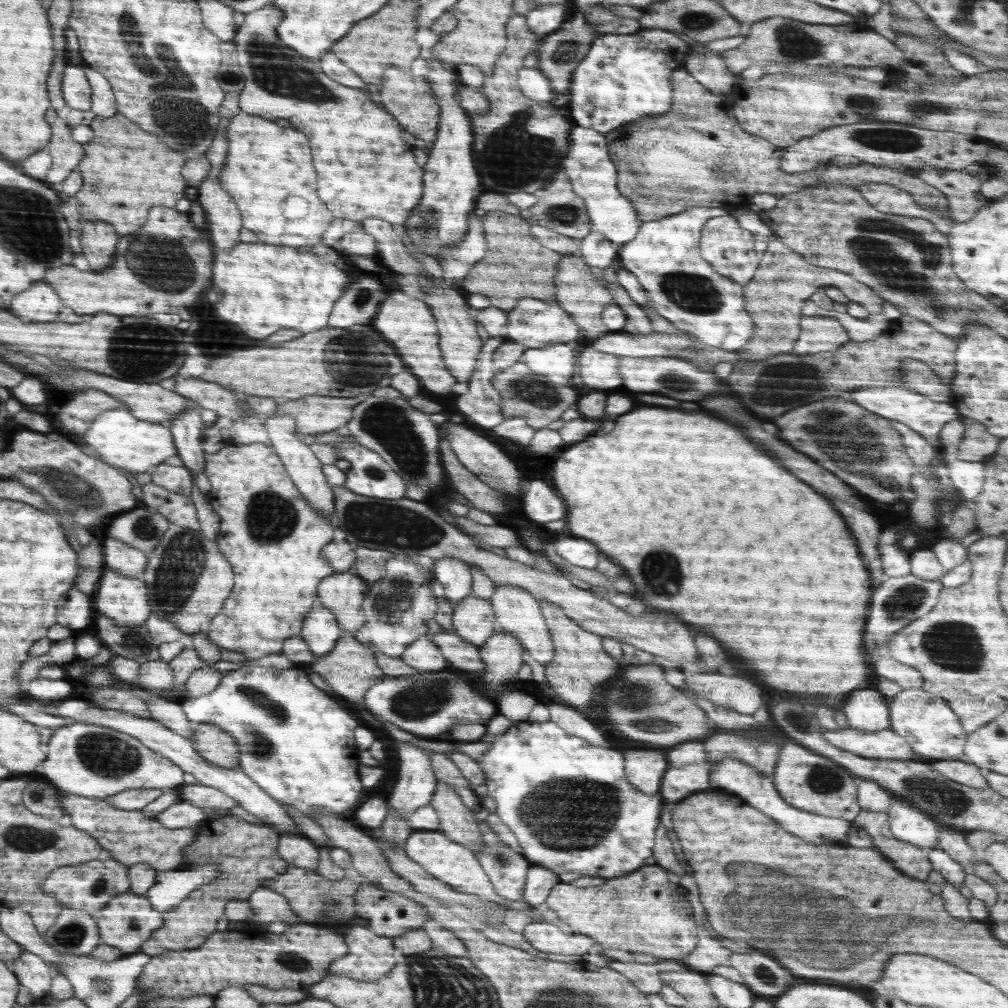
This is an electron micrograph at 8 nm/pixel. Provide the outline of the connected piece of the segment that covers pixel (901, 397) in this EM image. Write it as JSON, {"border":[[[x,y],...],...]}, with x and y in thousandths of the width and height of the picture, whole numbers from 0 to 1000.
{"border":[[[876,384],[857,385],[857,387],[849,387],[849,389],[845,389],[845,391],[839,391],[839,393],[841,393],[843,397],[847,397],[849,401],[857,403],[857,405],[863,407],[863,409],[901,422],[931,445],[936,445],[937,443],[932,437],[932,431],[937,421],[953,414],[951,407],[940,398],[937,400],[925,399],[923,395],[919,395],[919,393],[903,386],[883,385],[883,387],[877,387]]]}

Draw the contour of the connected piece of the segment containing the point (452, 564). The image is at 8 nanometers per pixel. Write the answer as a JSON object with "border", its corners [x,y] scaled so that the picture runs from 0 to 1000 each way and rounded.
{"border":[[[442,551],[433,556],[429,566],[431,575],[438,578],[441,592],[449,600],[469,587],[468,567],[458,555]]]}

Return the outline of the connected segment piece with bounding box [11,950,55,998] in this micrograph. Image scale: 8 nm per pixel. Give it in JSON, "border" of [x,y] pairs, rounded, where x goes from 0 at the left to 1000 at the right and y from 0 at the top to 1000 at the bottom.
{"border":[[[24,942],[18,951],[11,954],[24,980],[35,990],[48,986],[55,965],[50,955]]]}

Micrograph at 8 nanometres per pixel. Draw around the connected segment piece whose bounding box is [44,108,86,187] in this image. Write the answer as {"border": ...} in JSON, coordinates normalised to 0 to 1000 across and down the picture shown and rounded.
{"border":[[[53,107],[46,110],[45,120],[52,126],[52,135],[46,145],[51,155],[51,166],[48,168],[44,181],[48,185],[57,186],[66,179],[71,169],[85,155],[82,143],[77,143],[69,135],[68,122],[65,122]]]}

